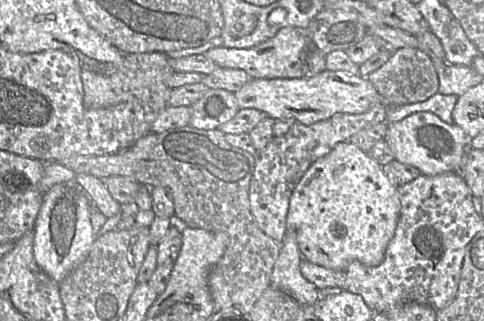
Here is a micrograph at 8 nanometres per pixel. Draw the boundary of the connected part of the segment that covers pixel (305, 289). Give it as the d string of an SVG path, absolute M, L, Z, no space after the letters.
M287 230L273 266L270 286L287 293L301 304L313 305L321 297L321 290L302 275L302 261L295 232Z

